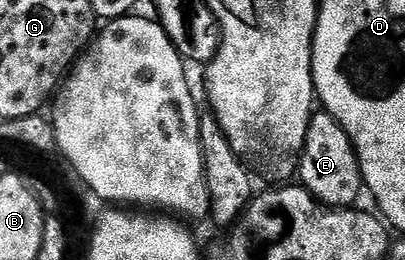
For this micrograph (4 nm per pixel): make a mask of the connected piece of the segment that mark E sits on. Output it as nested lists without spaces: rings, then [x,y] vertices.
[[[318,110],[307,125],[307,141],[301,150],[299,160],[300,186],[306,187],[317,201],[330,209],[349,209],[360,195],[363,195],[361,166],[353,143],[345,135],[345,130],[327,114]]]

